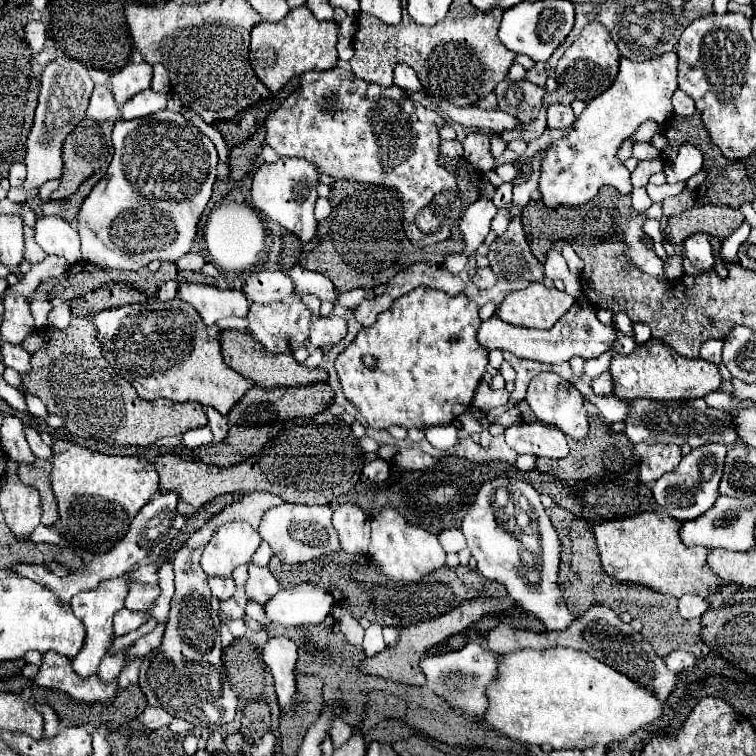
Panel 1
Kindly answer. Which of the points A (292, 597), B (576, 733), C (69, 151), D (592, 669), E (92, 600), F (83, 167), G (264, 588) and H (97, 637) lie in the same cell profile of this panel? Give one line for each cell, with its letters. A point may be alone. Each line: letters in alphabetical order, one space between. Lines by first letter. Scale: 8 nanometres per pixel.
A
B D
C F
E H
G

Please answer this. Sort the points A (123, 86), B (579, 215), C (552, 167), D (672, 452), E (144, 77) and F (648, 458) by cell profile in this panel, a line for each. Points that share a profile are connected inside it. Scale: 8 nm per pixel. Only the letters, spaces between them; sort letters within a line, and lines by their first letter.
A E
B
C
D F

